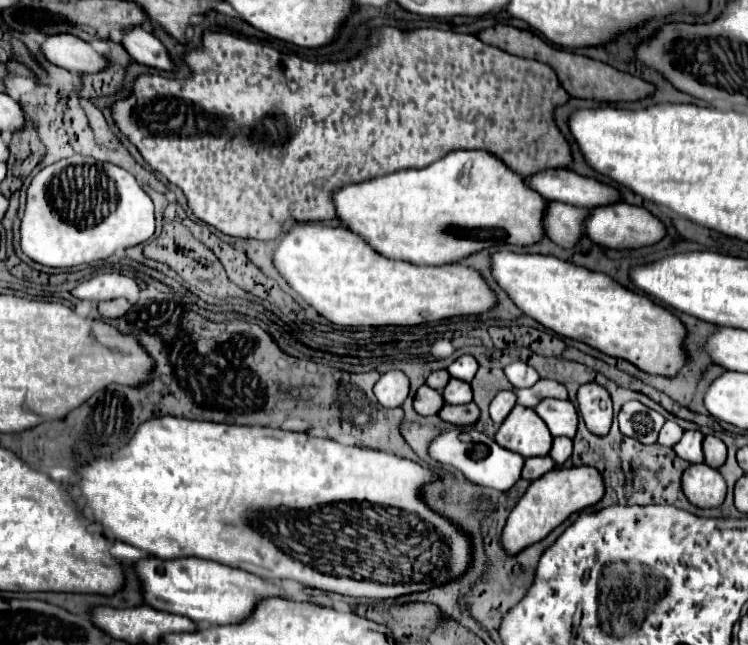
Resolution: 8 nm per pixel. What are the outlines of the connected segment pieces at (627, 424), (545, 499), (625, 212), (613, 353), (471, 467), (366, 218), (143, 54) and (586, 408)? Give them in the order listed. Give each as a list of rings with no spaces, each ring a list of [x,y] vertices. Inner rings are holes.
[[[628,401],[622,405],[618,413],[618,421],[620,421],[620,431],[626,437],[632,437],[648,445],[648,443],[656,443],[658,431],[666,419],[658,411],[638,401]]]
[[[572,467],[572,469],[552,469],[542,477],[534,479],[526,493],[518,499],[516,507],[510,511],[506,525],[500,535],[500,547],[504,555],[512,557],[524,547],[544,539],[552,529],[556,529],[568,515],[584,511],[586,507],[600,501],[604,495],[604,483],[594,467]]]
[[[624,201],[594,207],[588,211],[588,217],[584,219],[584,235],[590,237],[598,245],[606,245],[610,249],[626,249],[626,247],[642,247],[642,245],[652,245],[660,241],[666,235],[664,225],[650,215],[644,207],[628,205]]]
[[[514,251],[492,253],[490,271],[498,287],[524,315],[562,337],[582,341],[610,357],[626,359],[646,373],[672,377],[684,365],[682,339],[686,329],[678,317],[604,273],[588,271],[552,255]]]
[[[456,427],[436,435],[436,439],[428,445],[428,455],[442,465],[452,465],[470,483],[496,491],[508,491],[520,479],[520,471],[524,465],[524,459],[518,453],[500,447],[492,437],[476,431],[474,427]]]
[[[450,151],[442,159],[434,161],[424,169],[400,169],[388,175],[372,177],[360,183],[348,183],[332,191],[332,201],[336,207],[336,219],[362,237],[372,249],[388,259],[404,259],[416,265],[444,265],[456,263],[462,257],[496,247],[496,245],[532,245],[544,235],[540,217],[546,209],[546,199],[528,189],[520,175],[512,173],[486,151]],[[472,163],[468,171],[468,185],[462,187],[462,167]]]
[[[136,25],[136,27],[126,29],[120,37],[120,43],[130,53],[130,57],[136,59],[138,63],[144,63],[148,67],[156,67],[162,71],[172,71],[172,61],[164,45],[142,27]]]
[[[584,383],[578,389],[578,409],[594,435],[606,435],[612,425],[612,399],[598,383]]]

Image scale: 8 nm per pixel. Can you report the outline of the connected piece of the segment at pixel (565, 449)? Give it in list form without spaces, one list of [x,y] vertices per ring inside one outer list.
[[[556,437],[548,455],[552,457],[552,461],[556,461],[556,467],[560,467],[570,457],[570,453],[572,453],[572,439]]]

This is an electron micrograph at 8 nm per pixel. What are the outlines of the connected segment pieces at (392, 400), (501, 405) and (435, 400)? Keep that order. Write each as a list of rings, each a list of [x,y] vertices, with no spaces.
[[[402,371],[384,373],[374,385],[374,395],[384,407],[400,407],[408,395],[408,377]]]
[[[500,391],[500,393],[492,399],[492,403],[490,403],[490,417],[492,417],[492,421],[494,421],[496,425],[500,425],[500,423],[506,419],[506,415],[512,411],[514,405],[516,405],[516,395],[514,395],[514,391]]]
[[[422,385],[416,391],[416,397],[414,397],[416,413],[420,413],[420,415],[436,415],[442,409],[442,405],[444,405],[444,399],[442,399],[440,391],[430,389],[428,385]]]

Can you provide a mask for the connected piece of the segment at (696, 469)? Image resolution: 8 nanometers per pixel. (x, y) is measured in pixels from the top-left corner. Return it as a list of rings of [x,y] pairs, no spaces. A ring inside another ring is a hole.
[[[706,463],[690,465],[682,475],[682,489],[696,507],[720,507],[726,497],[726,481],[718,469]]]

